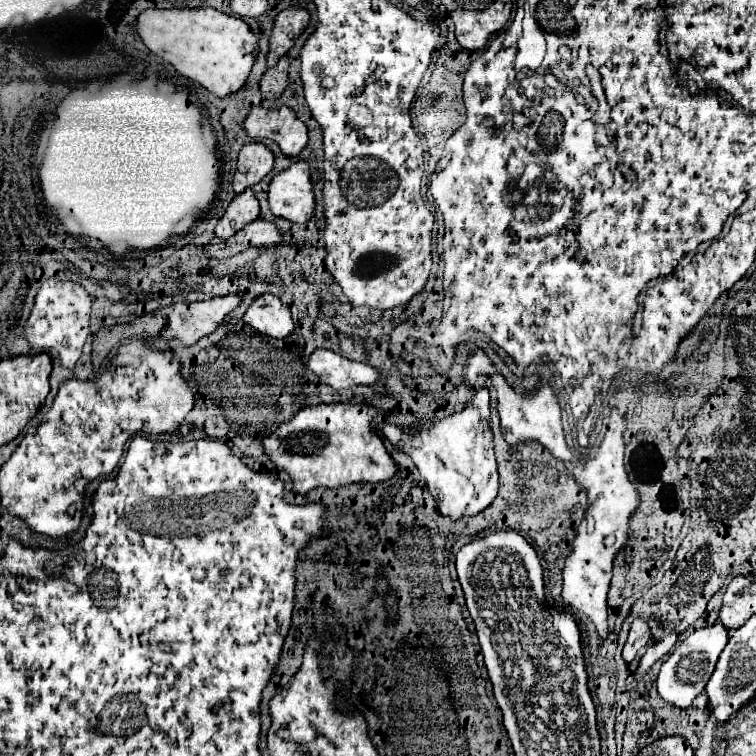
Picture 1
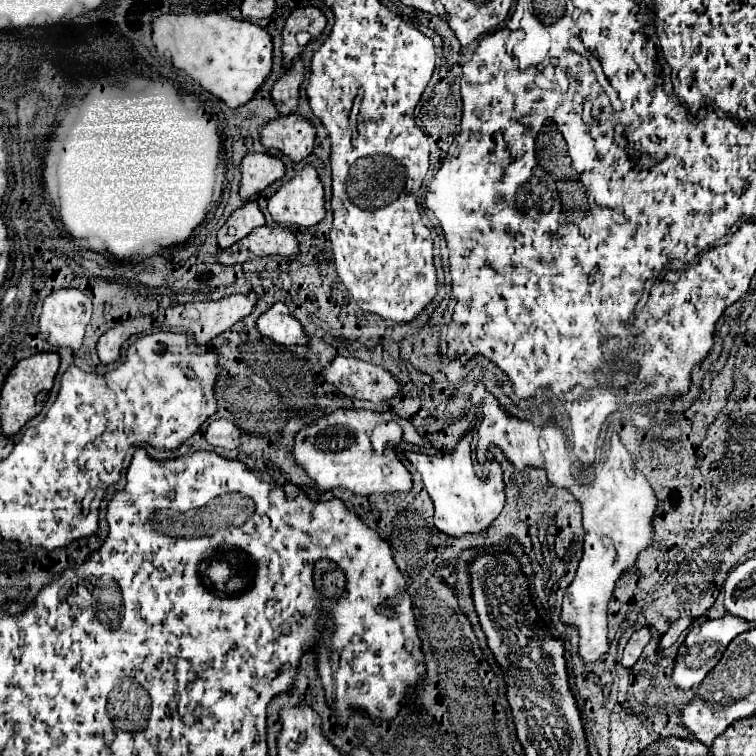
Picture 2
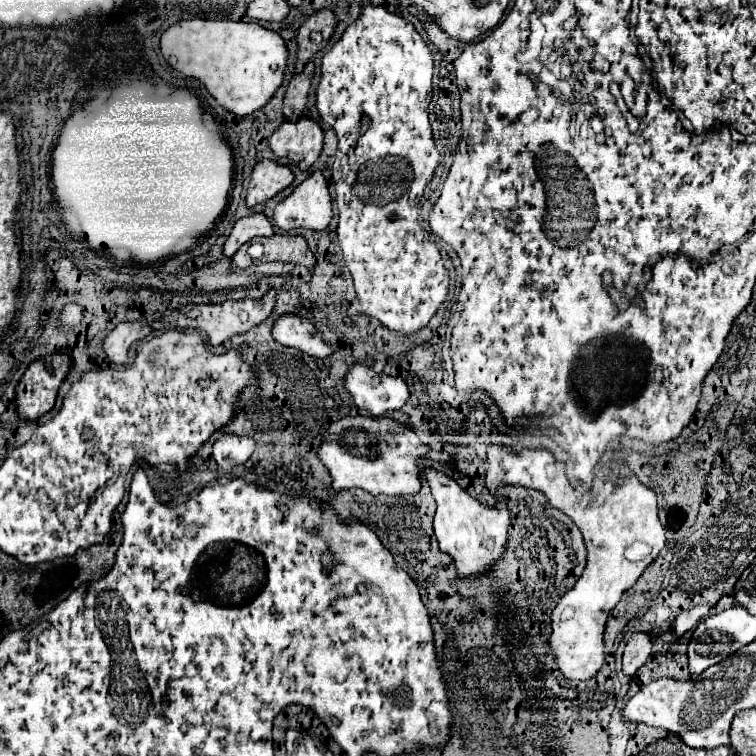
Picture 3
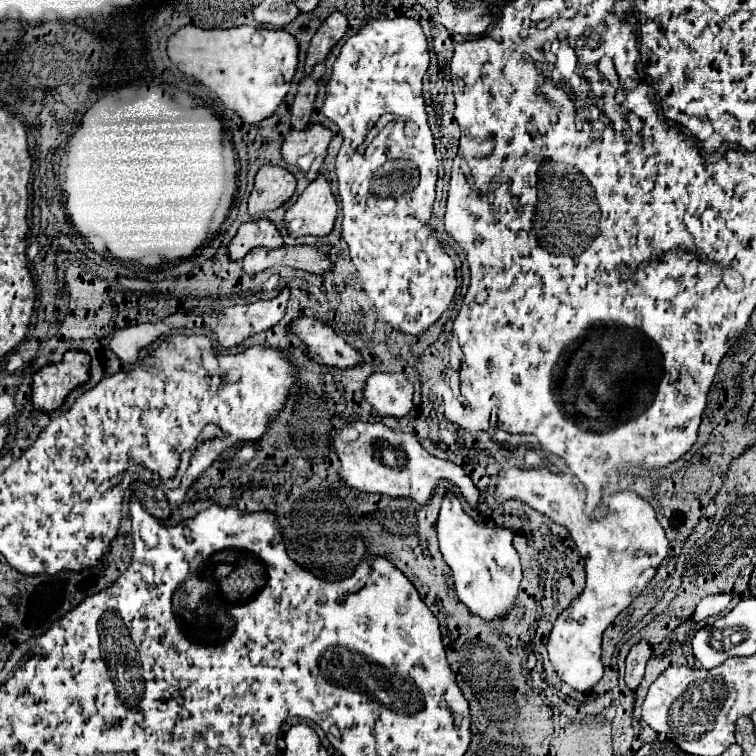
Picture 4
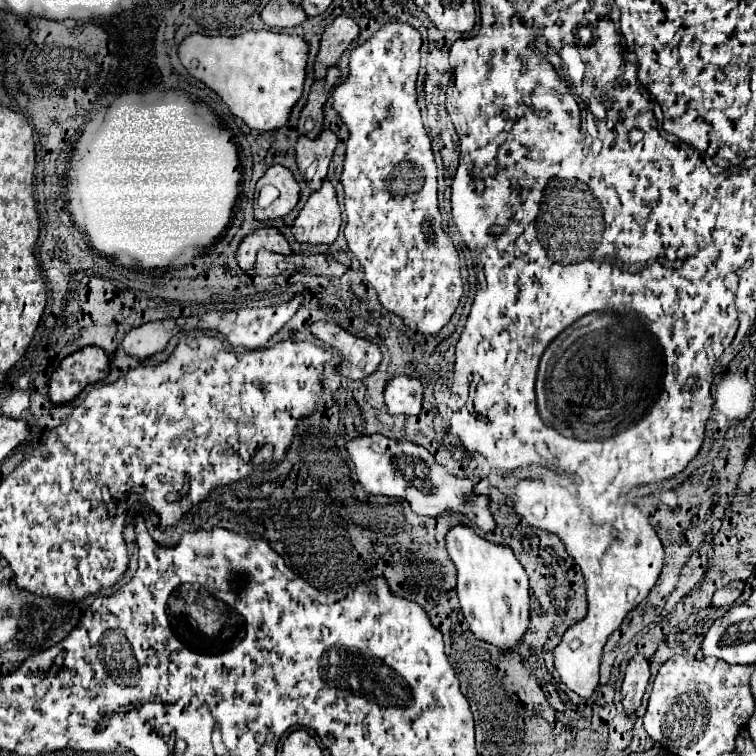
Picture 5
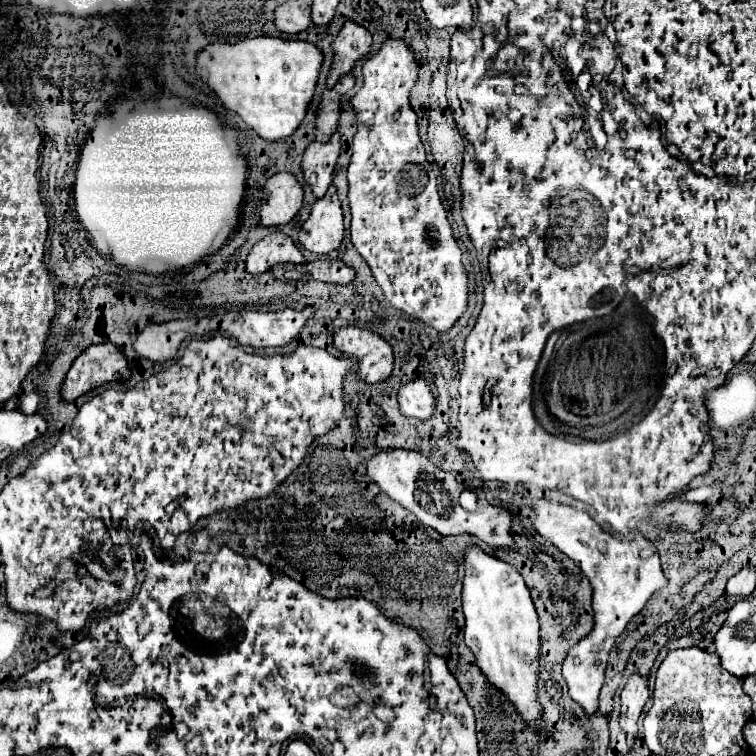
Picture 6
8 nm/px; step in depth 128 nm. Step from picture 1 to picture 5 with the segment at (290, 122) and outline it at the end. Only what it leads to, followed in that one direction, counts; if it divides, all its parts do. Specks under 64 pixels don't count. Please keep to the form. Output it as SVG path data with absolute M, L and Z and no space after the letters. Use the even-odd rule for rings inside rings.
M324 130L322 136L318 136L316 140L310 140L306 136L300 136L298 144L296 144L296 162L298 162L298 168L300 172L304 174L306 168L318 160L318 178L314 180L314 190L318 190L326 178L326 172L328 172L328 164L332 160L332 154L334 154L334 148L336 148L336 134L332 130Z

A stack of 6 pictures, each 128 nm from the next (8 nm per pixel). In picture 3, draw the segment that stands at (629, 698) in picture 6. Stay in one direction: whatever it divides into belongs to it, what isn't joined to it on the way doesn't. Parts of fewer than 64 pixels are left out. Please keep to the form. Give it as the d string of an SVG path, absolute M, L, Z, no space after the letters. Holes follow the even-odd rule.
M636 632L624 650L624 658L622 658L622 670L626 676L634 676L648 660L650 656L650 648L652 648L652 638L650 634L644 632Z

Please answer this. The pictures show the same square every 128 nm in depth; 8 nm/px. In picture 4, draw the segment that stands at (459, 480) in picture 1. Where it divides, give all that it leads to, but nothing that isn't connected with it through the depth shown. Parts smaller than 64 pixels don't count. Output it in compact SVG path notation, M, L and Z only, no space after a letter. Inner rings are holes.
M452 492L442 500L436 528L440 552L452 570L460 602L468 606L470 614L486 622L506 618L516 604L522 580L520 558L512 546L512 532L506 528L482 528L462 510L460 500Z

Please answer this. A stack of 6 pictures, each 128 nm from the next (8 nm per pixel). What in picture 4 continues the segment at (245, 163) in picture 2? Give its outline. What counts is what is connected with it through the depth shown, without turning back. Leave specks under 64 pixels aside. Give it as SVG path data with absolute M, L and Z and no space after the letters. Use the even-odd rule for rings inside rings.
M266 164L258 170L254 190L248 198L250 216L276 210L286 204L296 190L296 178L282 166ZM262 190L262 192L260 192Z

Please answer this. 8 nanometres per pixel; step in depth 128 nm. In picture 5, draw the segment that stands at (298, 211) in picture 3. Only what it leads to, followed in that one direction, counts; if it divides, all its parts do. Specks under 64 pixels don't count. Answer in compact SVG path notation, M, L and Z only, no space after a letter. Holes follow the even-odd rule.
M324 180L322 188L316 190L300 210L292 234L298 242L332 244L338 238L340 224L342 216L334 186L330 180Z

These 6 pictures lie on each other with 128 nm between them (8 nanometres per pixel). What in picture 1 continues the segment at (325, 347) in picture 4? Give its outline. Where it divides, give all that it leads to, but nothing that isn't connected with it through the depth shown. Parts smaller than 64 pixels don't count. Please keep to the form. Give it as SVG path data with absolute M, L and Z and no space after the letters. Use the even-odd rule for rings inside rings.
M262 294L252 302L248 308L244 322L250 324L256 332L272 336L272 338L286 338L294 332L294 322L290 318L290 310L282 306L280 298L272 294Z

